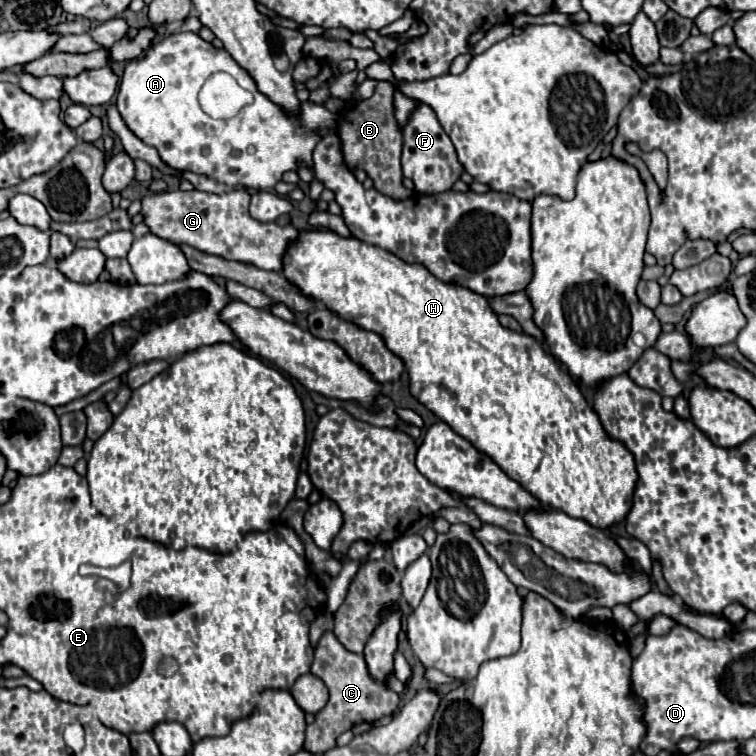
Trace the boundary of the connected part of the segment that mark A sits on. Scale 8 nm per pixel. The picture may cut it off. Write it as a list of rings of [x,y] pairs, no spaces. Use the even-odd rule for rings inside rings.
[[[181,32],[181,34],[169,34],[163,40],[155,42],[145,50],[143,56],[127,62],[125,74],[121,78],[119,90],[117,90],[117,110],[123,116],[127,128],[141,138],[147,146],[153,146],[161,160],[177,172],[195,172],[209,178],[215,178],[227,186],[245,186],[253,190],[267,190],[273,188],[281,176],[287,170],[295,170],[297,162],[305,162],[311,166],[311,152],[315,144],[319,142],[319,136],[315,134],[317,128],[333,128],[337,126],[339,116],[327,112],[325,106],[303,102],[301,116],[287,118],[279,106],[275,106],[265,94],[257,90],[255,80],[249,76],[247,70],[243,70],[225,48],[215,48],[213,44],[201,40],[195,32]],[[215,72],[227,72],[231,74],[245,90],[253,92],[255,100],[253,104],[245,106],[237,116],[231,120],[211,120],[209,114],[203,112],[199,104],[199,90],[205,84],[205,80]]]

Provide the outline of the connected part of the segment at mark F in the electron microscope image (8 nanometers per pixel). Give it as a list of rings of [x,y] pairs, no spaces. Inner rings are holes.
[[[419,104],[417,110],[411,114],[407,126],[403,128],[401,166],[403,166],[403,176],[413,180],[415,190],[419,194],[439,194],[439,192],[451,190],[453,184],[465,172],[463,164],[457,158],[451,138],[445,134],[435,112],[427,104]]]

